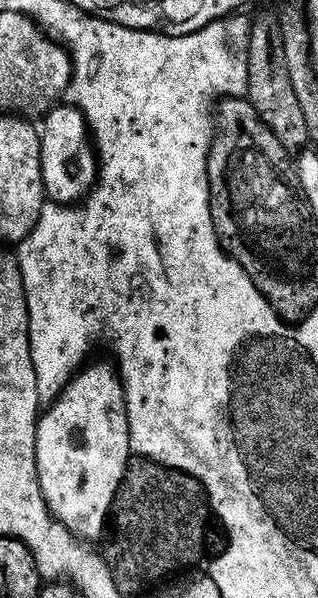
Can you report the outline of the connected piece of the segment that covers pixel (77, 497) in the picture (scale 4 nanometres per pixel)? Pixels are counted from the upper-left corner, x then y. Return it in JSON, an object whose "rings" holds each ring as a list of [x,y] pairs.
{"rings":[[[99,362],[79,371],[60,397],[54,399],[51,411],[39,420],[37,432],[37,464],[41,492],[56,522],[66,526],[81,539],[98,540],[109,526],[111,506],[133,457],[131,429],[127,415],[127,397],[123,380],[114,365]]]}

